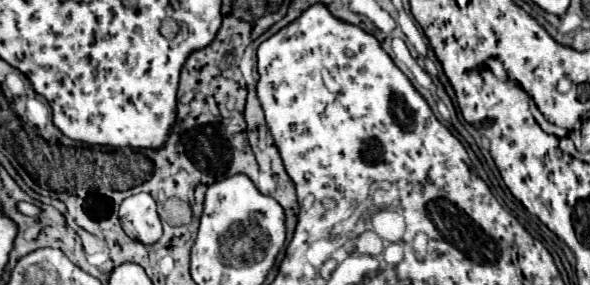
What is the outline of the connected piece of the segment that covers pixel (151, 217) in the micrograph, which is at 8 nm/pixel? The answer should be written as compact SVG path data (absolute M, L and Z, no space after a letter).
M134 194L120 204L120 224L124 232L142 244L154 244L162 236L156 202L150 194Z

